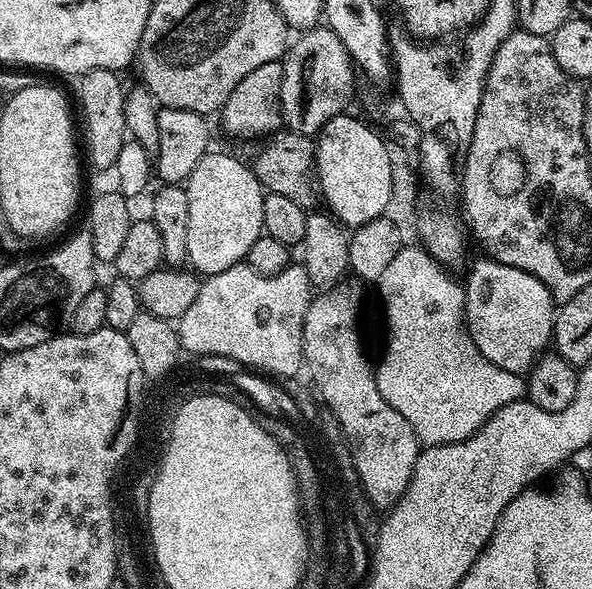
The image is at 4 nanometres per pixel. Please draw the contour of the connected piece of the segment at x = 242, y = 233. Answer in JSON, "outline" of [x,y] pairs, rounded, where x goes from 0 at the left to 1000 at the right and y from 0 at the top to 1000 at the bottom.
{"outline":[[[351,255],[340,273],[333,273],[333,287],[326,287],[313,312],[319,334],[316,447],[343,470],[405,452],[427,409],[446,397],[441,355],[448,319],[419,278],[416,284],[407,272],[363,255]]]}

